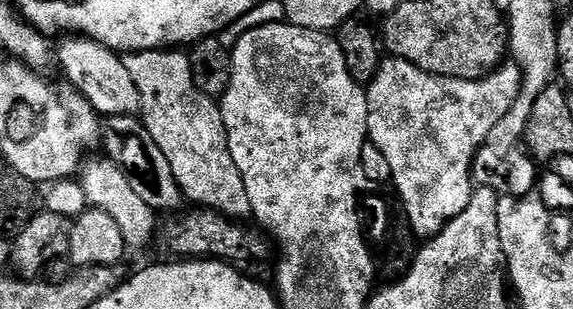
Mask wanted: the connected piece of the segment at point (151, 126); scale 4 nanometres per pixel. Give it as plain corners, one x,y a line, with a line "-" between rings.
181,50
135,52
126,55
123,63
141,99
139,119
144,124
147,134
155,138
155,146
159,146
167,162
171,162
171,174
175,174
175,182
181,187
182,197
186,201
194,200
194,205
207,208
210,212
219,212
230,220
248,221
253,215
251,198
247,198
247,186
243,186
243,178
231,158
218,101
203,94
199,86
195,86
193,67
188,55

